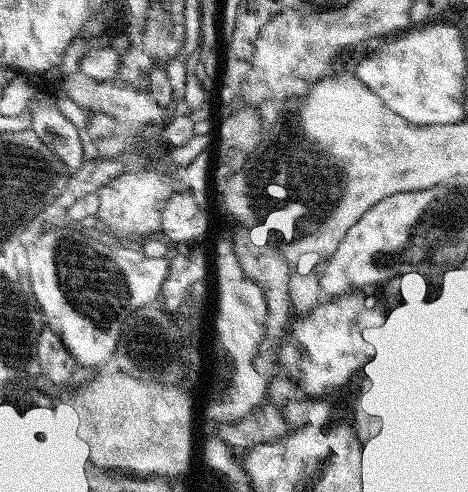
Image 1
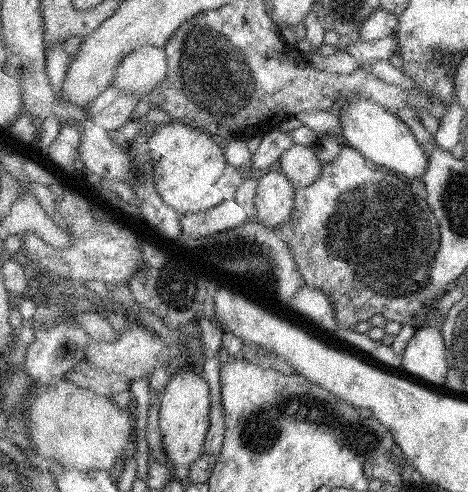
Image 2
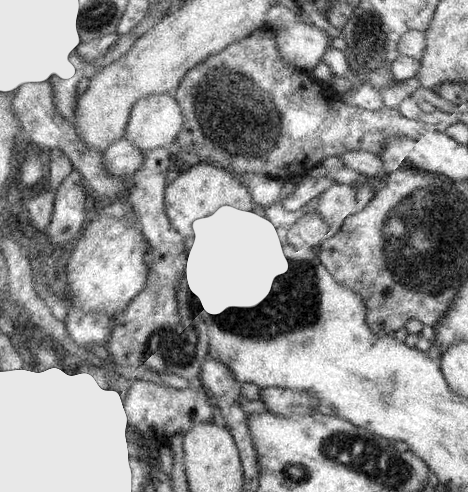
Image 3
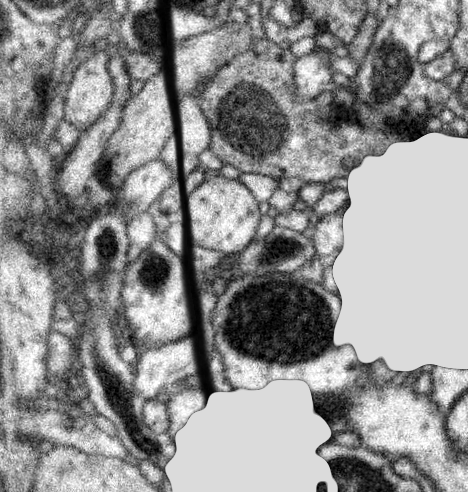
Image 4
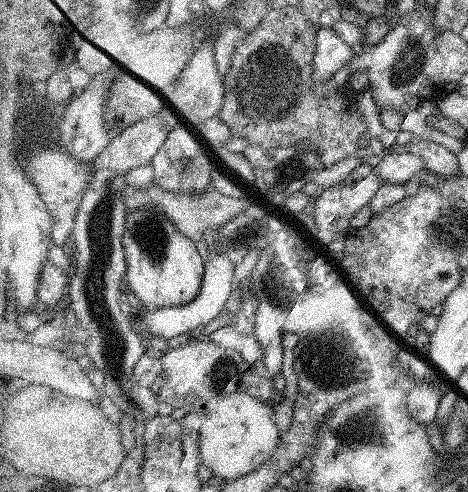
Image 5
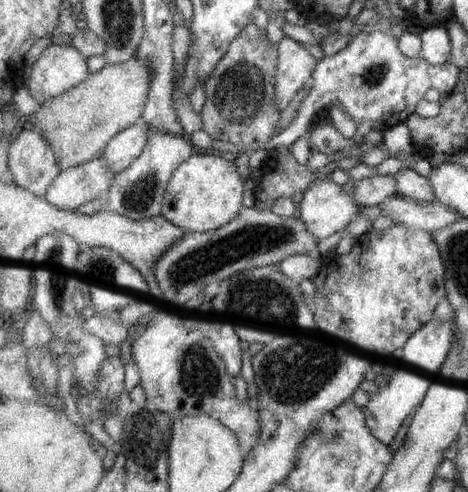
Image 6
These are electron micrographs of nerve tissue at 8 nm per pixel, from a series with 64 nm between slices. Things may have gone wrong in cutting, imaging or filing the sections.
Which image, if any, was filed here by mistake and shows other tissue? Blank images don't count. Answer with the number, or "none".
1

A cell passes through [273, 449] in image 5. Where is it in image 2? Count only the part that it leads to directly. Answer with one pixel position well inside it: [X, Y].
[186, 413]

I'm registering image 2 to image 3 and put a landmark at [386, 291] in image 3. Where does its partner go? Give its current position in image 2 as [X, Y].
[353, 292]

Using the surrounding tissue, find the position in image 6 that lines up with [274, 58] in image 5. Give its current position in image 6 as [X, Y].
[243, 73]

